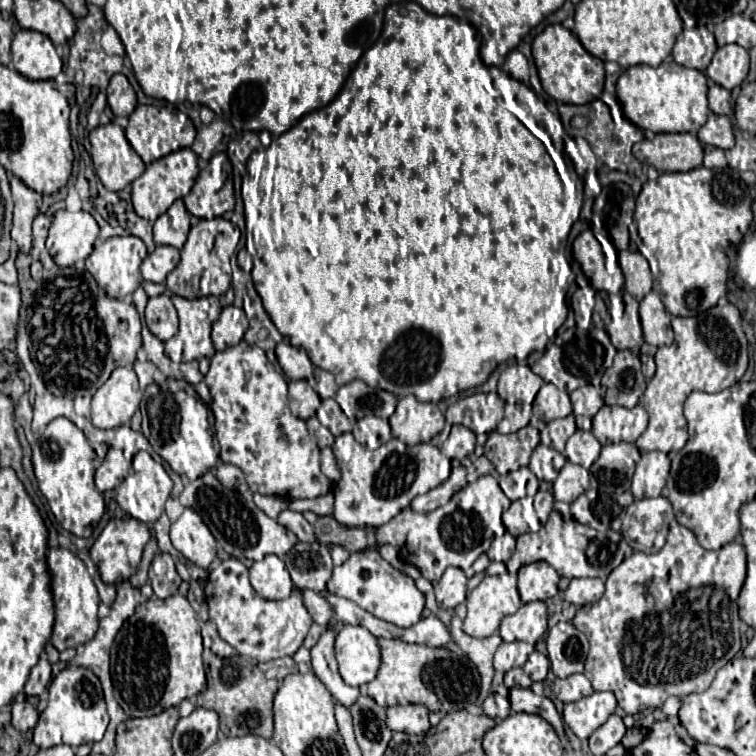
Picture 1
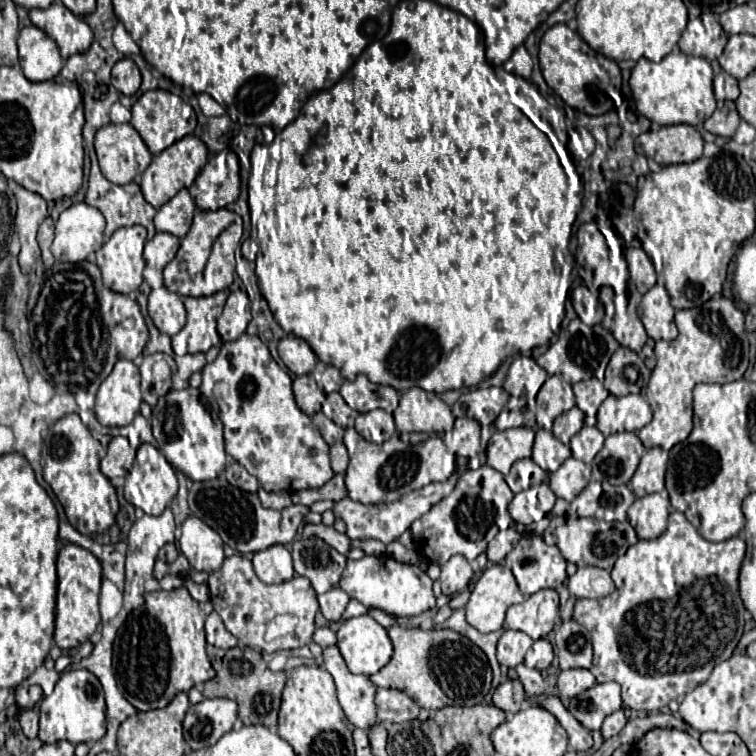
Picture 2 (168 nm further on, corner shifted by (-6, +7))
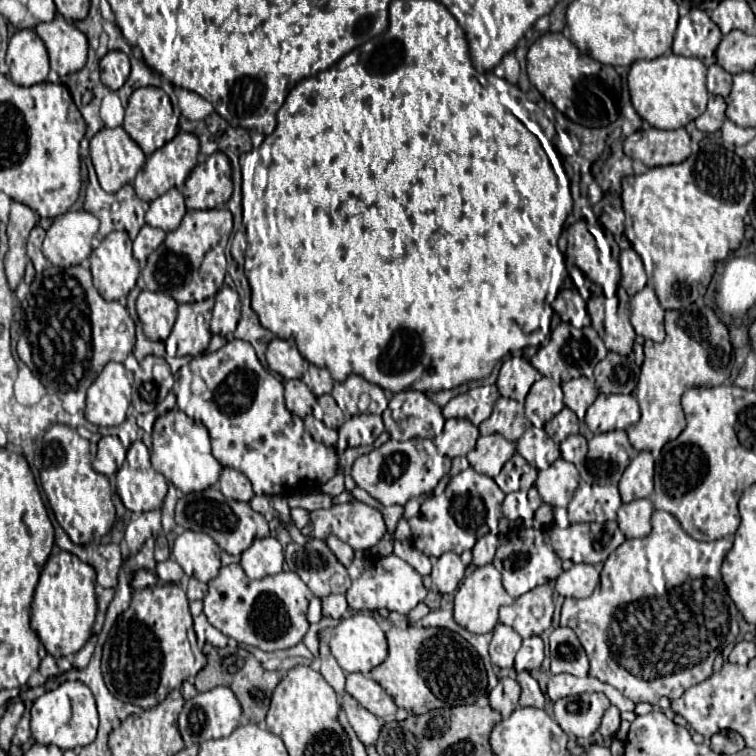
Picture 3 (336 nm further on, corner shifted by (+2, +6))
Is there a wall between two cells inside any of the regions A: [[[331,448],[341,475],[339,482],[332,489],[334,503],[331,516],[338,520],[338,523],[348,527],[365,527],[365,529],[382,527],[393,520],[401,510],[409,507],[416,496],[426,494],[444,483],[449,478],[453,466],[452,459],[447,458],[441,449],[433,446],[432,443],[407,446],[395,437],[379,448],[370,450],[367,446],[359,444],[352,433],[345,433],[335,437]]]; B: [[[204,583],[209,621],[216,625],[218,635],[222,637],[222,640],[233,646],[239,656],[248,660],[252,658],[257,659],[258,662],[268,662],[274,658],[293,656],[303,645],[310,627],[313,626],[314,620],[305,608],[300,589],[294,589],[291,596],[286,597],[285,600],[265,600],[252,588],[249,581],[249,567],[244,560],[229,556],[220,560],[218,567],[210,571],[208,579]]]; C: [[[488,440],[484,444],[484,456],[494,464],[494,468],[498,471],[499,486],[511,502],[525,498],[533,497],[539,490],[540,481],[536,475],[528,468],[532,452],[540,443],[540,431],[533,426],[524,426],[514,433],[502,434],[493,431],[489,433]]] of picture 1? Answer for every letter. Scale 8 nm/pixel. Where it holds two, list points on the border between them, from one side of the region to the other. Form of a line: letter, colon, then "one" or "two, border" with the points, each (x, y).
A: one
B: one
C: two, border (527, 466), (518, 467), (499, 477)

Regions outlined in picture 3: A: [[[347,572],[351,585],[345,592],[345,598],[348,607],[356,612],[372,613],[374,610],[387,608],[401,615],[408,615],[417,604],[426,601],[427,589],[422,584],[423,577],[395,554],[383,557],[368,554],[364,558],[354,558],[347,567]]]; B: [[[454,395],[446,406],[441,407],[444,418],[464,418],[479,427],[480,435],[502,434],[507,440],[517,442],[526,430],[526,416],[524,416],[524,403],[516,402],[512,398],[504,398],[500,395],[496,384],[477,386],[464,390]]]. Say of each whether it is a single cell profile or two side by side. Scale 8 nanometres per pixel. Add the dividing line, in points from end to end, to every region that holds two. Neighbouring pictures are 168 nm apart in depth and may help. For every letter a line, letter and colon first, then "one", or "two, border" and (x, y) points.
A: one
B: two, border (501, 395), (493, 404), (491, 413), (479, 427)

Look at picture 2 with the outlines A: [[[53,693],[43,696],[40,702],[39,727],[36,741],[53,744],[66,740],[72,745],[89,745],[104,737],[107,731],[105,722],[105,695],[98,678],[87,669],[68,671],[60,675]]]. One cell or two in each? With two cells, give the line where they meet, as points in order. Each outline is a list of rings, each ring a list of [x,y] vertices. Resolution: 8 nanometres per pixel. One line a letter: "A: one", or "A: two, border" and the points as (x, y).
A: one

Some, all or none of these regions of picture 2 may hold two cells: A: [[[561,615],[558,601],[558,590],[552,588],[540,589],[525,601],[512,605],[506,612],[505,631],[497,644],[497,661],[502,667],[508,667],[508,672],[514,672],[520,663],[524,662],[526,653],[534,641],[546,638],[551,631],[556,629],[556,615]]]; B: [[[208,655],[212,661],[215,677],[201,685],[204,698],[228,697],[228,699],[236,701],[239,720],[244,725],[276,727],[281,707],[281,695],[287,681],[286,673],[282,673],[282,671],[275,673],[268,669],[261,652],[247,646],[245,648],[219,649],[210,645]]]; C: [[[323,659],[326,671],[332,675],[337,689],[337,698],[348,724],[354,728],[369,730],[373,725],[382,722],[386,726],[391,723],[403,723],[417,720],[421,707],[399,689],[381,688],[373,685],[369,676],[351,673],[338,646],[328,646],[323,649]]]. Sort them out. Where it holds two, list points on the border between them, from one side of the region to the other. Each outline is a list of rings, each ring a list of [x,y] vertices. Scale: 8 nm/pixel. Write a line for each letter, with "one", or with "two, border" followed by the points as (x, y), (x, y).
A: two, border (505, 627), (521, 630), (534, 640)
B: one
C: two, border (377, 688), (374, 693), (373, 702), (379, 721)

